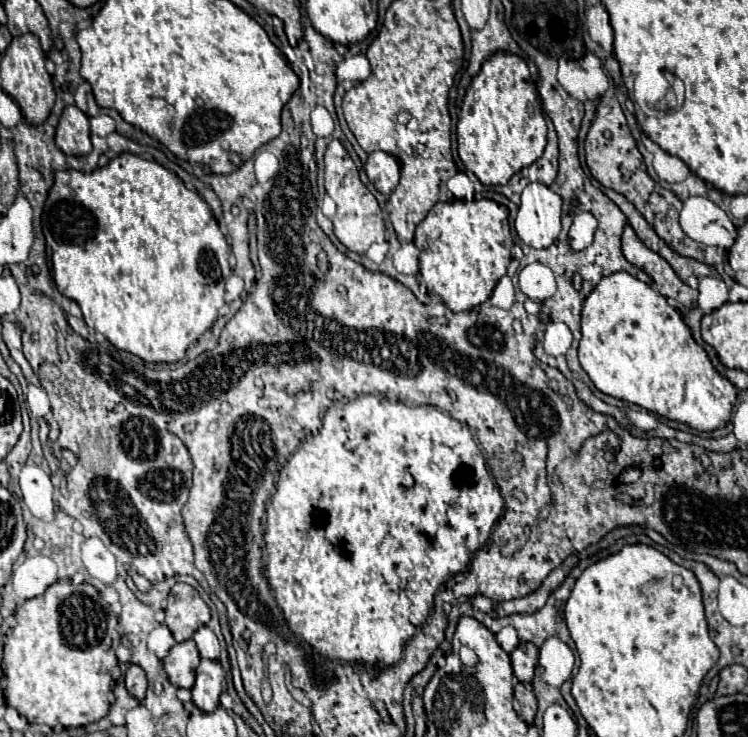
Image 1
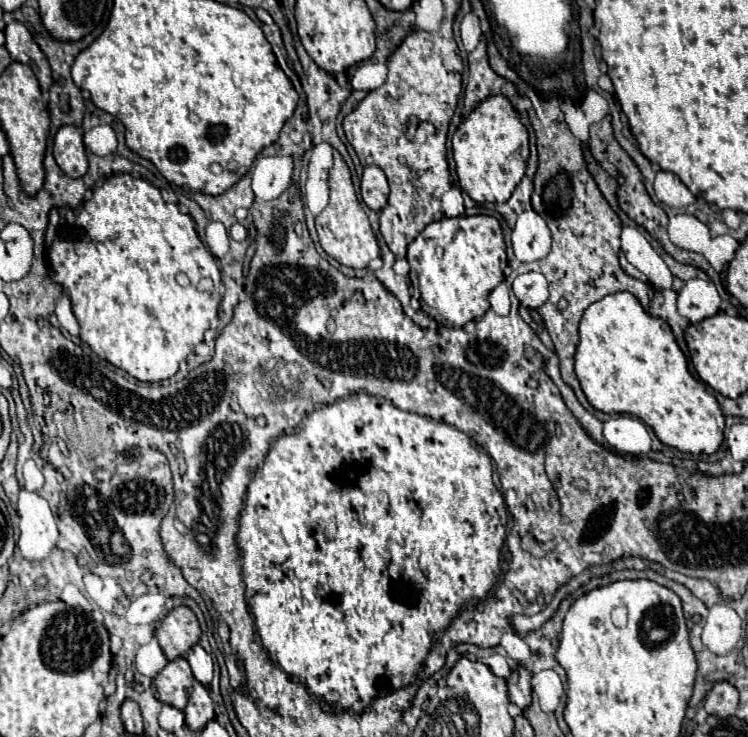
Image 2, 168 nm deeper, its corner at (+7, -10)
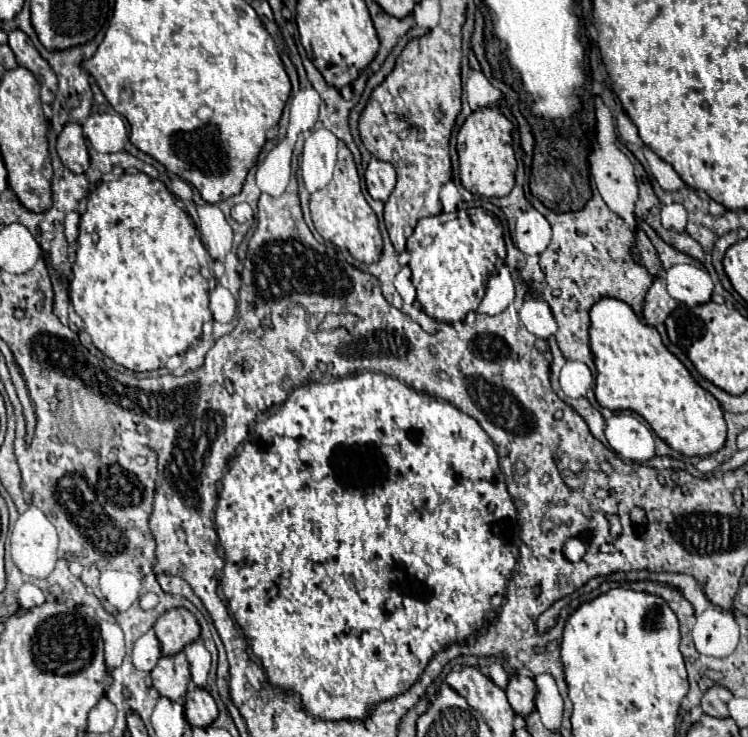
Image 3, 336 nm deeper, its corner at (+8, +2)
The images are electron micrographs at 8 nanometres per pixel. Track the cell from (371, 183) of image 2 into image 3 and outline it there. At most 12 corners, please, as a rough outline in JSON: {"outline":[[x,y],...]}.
{"outline":[[370,160],[364,178],[370,196],[386,202],[396,186],[394,166]]}

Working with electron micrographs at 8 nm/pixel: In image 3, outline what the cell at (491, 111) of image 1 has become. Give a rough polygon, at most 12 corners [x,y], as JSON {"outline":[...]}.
{"outline":[[500,110],[472,112],[458,132],[462,186],[508,196],[516,158]]}

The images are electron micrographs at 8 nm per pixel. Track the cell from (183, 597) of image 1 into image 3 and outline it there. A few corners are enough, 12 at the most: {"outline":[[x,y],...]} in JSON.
{"outline":[[186,608],[164,612],[154,624],[164,656],[200,636]]}

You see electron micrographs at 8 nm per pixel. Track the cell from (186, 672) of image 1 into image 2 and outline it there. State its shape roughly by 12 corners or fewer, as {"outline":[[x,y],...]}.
{"outline":[[185,658],[171,660],[153,684],[159,700],[185,708],[193,672]]}

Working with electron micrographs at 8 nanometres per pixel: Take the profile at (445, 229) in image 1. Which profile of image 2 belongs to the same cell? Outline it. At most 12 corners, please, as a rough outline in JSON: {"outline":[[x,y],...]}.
{"outline":[[493,216],[441,218],[409,244],[425,314],[479,320],[507,266]]}

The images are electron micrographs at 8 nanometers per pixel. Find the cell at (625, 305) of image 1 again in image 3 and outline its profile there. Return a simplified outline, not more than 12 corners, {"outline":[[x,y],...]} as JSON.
{"outline":[[628,304],[590,310],[600,406],[688,458],[726,444],[718,400]]}

